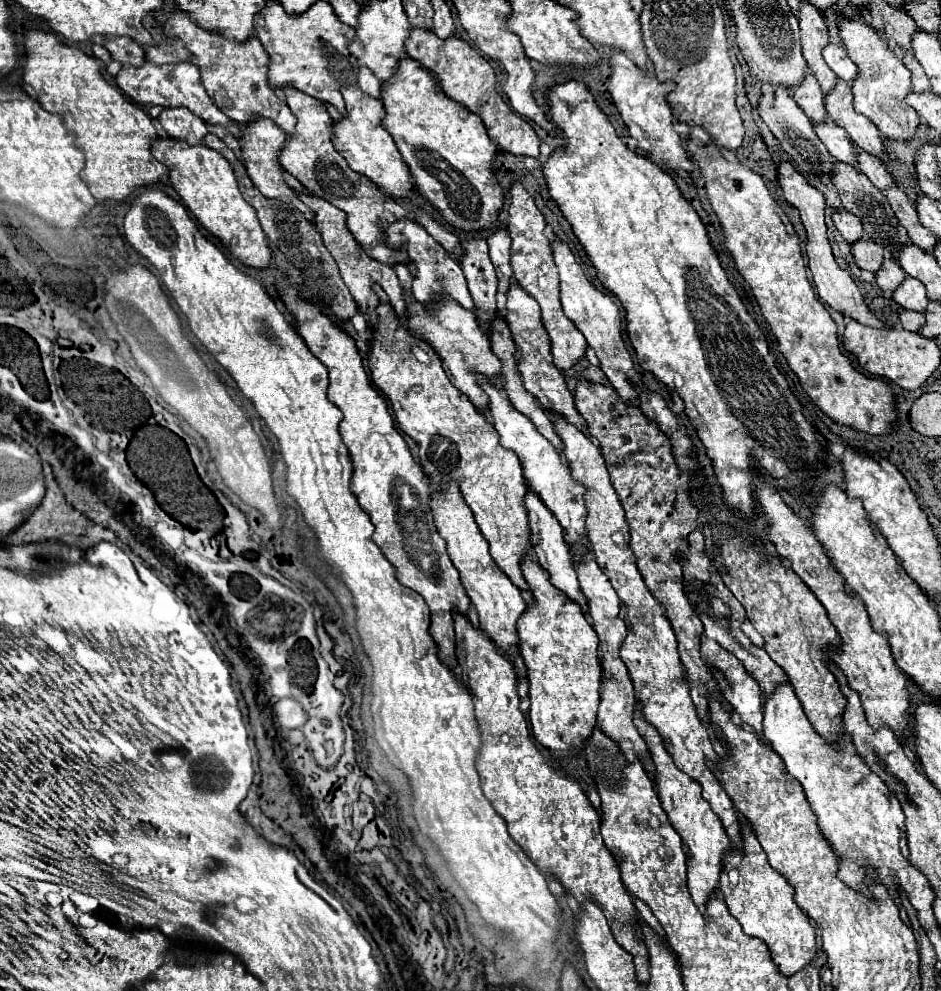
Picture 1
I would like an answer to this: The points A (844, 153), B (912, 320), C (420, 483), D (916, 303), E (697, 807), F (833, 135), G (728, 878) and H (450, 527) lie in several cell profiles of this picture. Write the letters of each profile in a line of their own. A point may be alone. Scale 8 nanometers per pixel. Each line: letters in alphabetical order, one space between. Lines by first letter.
A F
B
C
D
E
G
H

